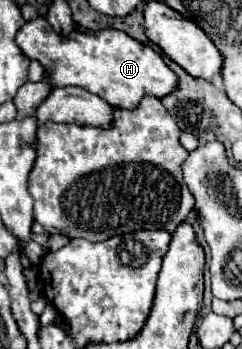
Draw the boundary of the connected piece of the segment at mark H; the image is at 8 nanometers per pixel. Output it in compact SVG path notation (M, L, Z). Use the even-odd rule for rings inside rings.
M40 16L18 30L16 44L30 60L38 60L44 66L50 88L80 86L116 108L136 108L146 94L162 98L170 94L178 82L176 74L164 64L160 54L120 30L72 30L70 34L58 34L50 28L46 18Z

